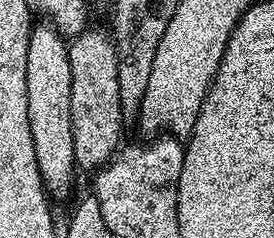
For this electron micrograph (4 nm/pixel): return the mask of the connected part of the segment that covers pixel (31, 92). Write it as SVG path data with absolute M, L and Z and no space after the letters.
M52 24L34 25L27 44L27 124L31 124L31 140L35 144L35 160L39 164L45 193L50 199L65 198L73 190L75 140L71 132L71 60L66 39Z

